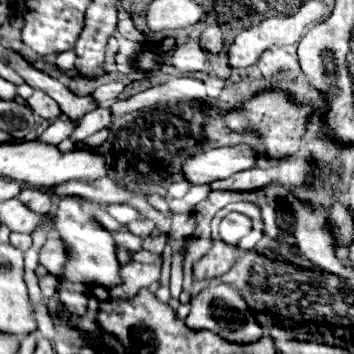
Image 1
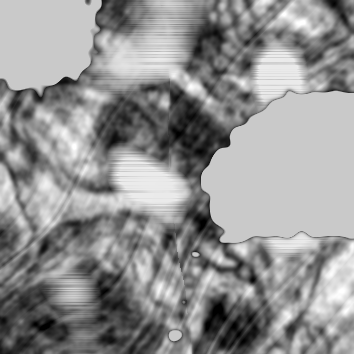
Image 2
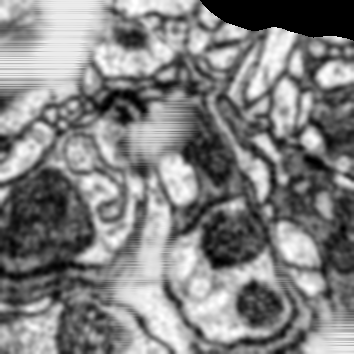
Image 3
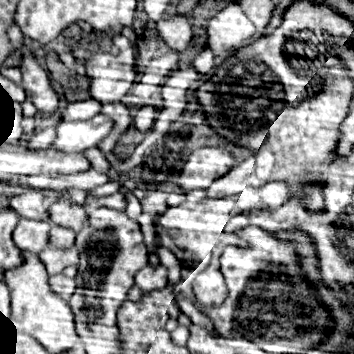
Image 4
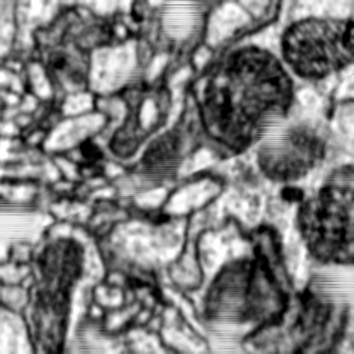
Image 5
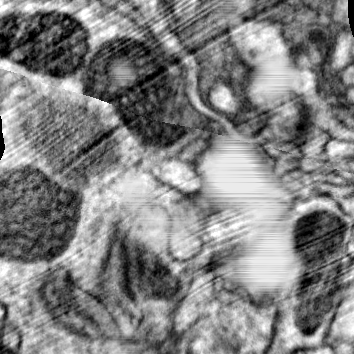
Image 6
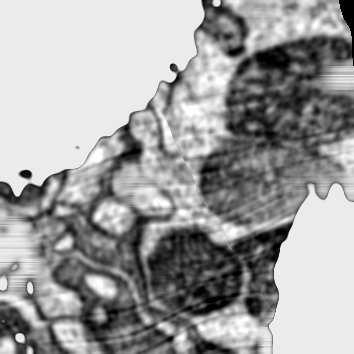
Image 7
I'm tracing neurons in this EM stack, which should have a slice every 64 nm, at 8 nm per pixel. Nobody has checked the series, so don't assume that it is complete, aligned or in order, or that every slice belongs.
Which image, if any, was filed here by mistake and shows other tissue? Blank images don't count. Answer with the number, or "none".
none

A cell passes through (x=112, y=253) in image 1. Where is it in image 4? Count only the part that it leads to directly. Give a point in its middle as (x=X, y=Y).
(x=110, y=251)

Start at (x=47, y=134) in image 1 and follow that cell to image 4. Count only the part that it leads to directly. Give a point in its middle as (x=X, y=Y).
(x=43, y=139)

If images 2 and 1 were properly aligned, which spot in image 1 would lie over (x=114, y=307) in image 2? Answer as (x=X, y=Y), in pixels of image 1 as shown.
(x=260, y=277)

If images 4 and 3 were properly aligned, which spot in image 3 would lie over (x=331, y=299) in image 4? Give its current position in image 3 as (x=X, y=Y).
(x=37, y=261)

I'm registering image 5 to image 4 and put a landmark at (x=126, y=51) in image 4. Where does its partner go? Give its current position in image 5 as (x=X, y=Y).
(x=130, y=44)

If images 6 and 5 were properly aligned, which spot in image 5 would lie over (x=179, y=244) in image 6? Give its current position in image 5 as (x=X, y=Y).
(x=189, y=272)

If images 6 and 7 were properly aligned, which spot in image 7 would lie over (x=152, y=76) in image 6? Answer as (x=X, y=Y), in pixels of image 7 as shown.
(x=176, y=290)

